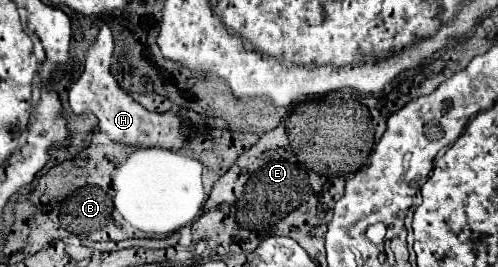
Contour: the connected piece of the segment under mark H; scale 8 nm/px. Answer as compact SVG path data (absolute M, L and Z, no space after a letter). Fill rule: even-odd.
M101 26L97 34L97 42L87 52L85 70L79 76L79 80L73 84L73 88L69 90L69 104L73 112L75 114L93 112L99 118L99 128L113 142L127 144L127 146L159 146L159 148L179 150L189 140L189 134L183 128L185 118L179 116L177 112L163 112L163 114L149 112L141 104L137 104L131 96L127 96L109 72L111 54L113 54L111 30L107 26Z

